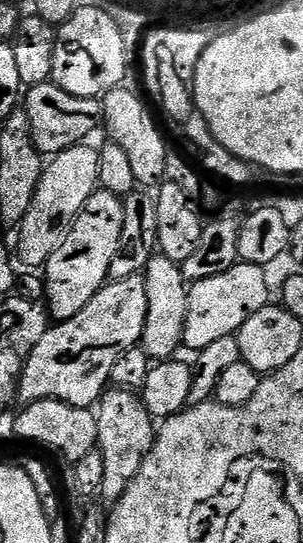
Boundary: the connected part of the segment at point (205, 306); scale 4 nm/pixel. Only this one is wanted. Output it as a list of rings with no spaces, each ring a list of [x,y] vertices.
[[[238,261],[229,272],[221,272],[221,276],[209,276],[209,280],[190,283],[182,345],[198,352],[221,340],[221,336],[238,335],[241,324],[245,324],[253,312],[261,312],[261,308],[269,305],[270,298],[267,297],[271,290],[267,287],[267,273],[262,266]]]

